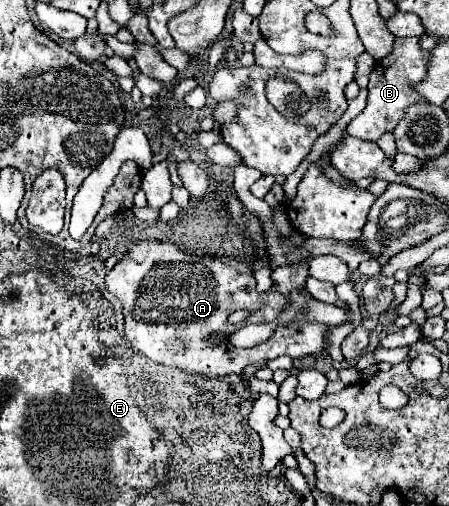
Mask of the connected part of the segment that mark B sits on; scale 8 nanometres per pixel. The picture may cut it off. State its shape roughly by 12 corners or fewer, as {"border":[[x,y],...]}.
{"border":[[398,37],[372,69],[366,109],[346,133],[378,141],[424,101],[432,51]]}

